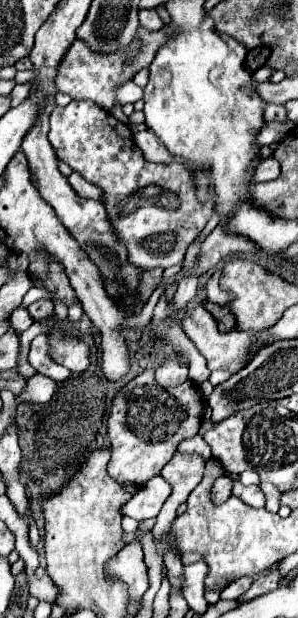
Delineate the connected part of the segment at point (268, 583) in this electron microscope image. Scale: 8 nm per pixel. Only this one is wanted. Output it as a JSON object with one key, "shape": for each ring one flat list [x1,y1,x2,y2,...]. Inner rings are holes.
{"shape":[[275,566,275,568,271,568,271,570,269,570,269,574,267,574,267,576,257,576,257,578,253,580,251,588,249,588,245,594,241,594,241,596,239,596,239,602,253,600,253,598,257,598,257,596,263,596,263,594,267,594,267,592,275,590,275,588,279,586,279,580,281,580,281,576,279,576,277,566]]}

